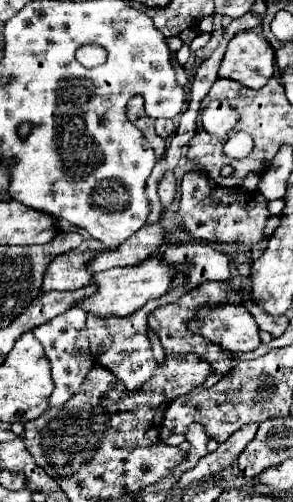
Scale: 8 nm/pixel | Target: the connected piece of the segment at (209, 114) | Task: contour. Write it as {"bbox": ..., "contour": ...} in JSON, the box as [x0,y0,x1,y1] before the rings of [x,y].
{"bbox":[201,101,239,137],"contour":[[[225,101],[209,103],[201,113],[203,129],[215,137],[225,137],[235,127],[237,121],[239,121],[239,113]]]}

